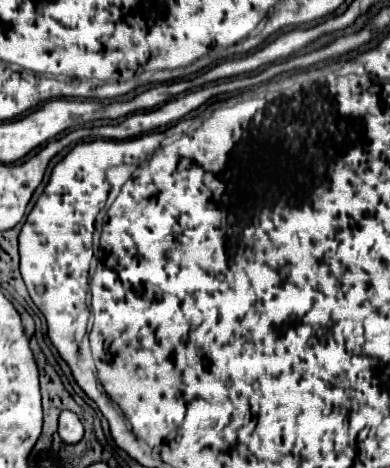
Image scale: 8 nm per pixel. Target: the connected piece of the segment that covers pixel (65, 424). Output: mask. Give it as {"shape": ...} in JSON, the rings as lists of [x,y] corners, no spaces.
{"shape":[[[64,410],[64,412],[60,414],[58,434],[60,434],[60,438],[62,438],[66,444],[74,444],[74,442],[78,442],[78,440],[82,438],[84,428],[82,428],[82,424],[80,424],[80,420],[78,420],[78,416],[76,416],[74,412]]]}

